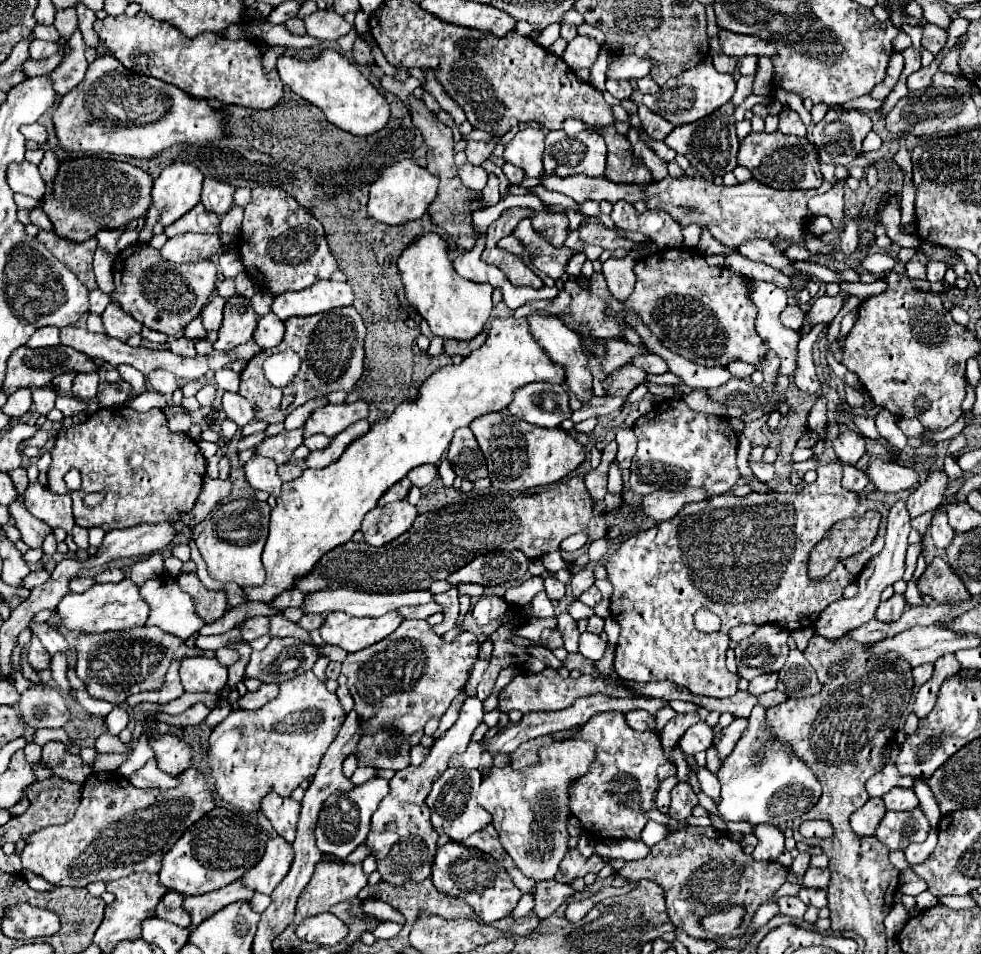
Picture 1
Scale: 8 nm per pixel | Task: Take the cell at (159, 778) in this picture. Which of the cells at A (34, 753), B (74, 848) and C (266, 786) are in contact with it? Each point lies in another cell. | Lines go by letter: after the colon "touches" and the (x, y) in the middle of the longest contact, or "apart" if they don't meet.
A: apart
B: touches (153, 788)
C: apart

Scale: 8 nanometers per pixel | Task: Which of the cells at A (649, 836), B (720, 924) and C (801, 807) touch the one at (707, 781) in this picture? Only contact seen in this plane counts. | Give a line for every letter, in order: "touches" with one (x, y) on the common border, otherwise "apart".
A: apart
B: apart
C: touches (720, 788)

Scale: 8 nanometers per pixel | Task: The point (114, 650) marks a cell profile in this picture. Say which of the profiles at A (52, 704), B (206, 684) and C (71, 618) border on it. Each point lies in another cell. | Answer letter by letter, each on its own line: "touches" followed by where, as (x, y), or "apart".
A: apart
B: touches (191, 656)
C: touches (110, 630)

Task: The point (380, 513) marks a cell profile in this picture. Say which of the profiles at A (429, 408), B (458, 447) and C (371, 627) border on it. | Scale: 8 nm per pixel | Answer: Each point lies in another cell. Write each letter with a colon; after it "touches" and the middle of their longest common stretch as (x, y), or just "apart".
A: touches (365, 515)
B: apart
C: apart

